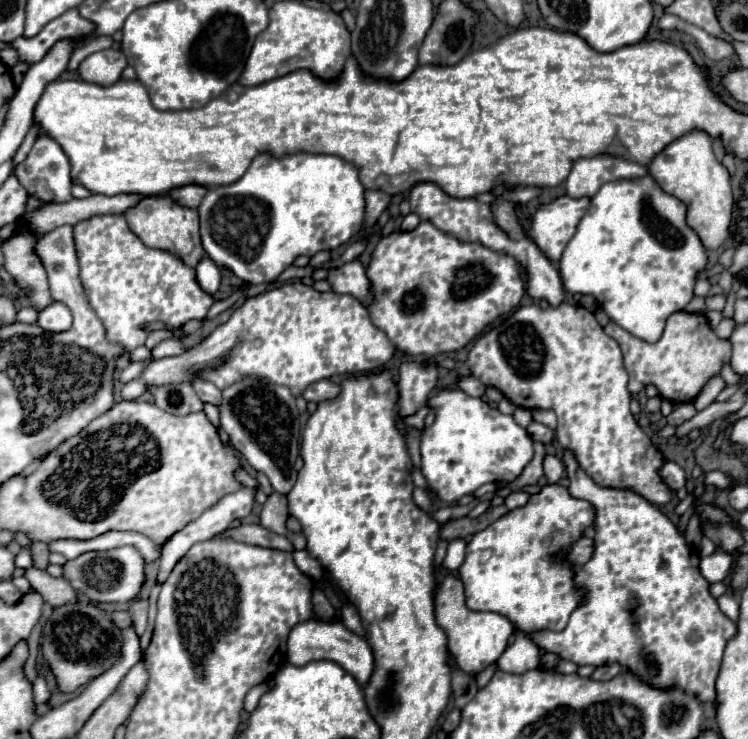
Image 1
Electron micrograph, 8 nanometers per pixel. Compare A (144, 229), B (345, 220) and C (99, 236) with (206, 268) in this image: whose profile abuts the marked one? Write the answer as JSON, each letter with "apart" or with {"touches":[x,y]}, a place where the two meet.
{"A":{"touches":[200,261]},"B":{"touches":[213,261]},"C":{"touches":[199,284]}}

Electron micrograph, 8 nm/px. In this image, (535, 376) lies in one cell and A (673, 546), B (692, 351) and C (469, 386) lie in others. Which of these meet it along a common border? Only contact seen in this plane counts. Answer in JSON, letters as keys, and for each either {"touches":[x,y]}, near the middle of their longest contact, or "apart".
{"A":{"touches":[607,486]},"B":{"touches":[622,359]},"C":{"touches":[478,379]}}

